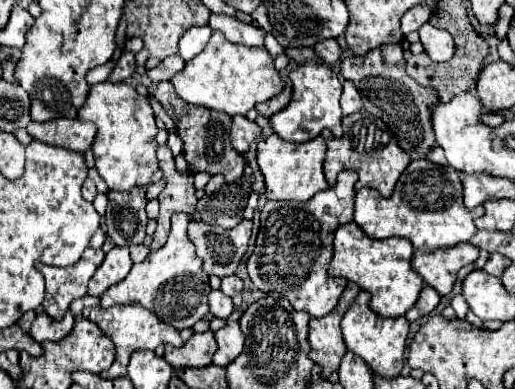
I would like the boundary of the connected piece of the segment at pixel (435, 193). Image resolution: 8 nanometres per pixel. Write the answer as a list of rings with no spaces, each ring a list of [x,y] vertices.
[[[414,160],[398,178],[394,194],[382,198],[372,188],[362,188],[356,192],[354,222],[370,238],[392,238],[402,236],[412,242],[414,248],[436,250],[452,248],[460,242],[468,242],[476,234],[474,218],[482,216],[484,208],[478,206],[468,210],[462,202],[462,182],[460,172],[452,166],[438,166],[430,160]]]

